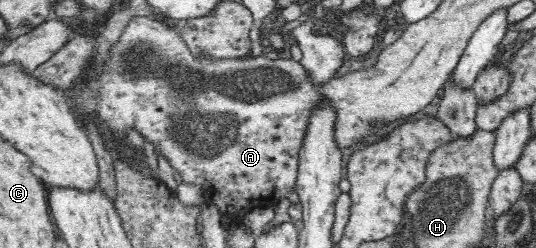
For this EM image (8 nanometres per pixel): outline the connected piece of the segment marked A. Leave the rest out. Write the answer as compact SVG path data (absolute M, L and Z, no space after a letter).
M134 16L130 18L130 24L125 26L126 30L122 32L120 41L113 47L113 55L105 67L105 72L102 77L96 77L96 74L90 72L87 79L77 81L73 88L64 91L65 98L71 104L74 114L77 113L81 118L86 118L92 115L94 120L101 118L108 124L108 128L126 132L127 128L136 128L140 131L144 138L150 139L154 143L156 153L163 154L166 157L172 168L175 170L177 178L182 178L184 181L196 183L200 189L204 190L206 200L212 204L216 204L220 208L220 214L224 218L226 227L231 227L232 223L237 223L238 218L244 218L245 211L250 207L260 205L268 206L286 196L286 189L295 185L297 158L302 148L302 136L306 132L306 124L308 124L308 114L312 110L312 106L316 104L316 92L308 82L306 82L306 71L302 69L300 62L294 62L292 59L279 59L270 61L265 55L260 55L256 50L253 54L243 58L234 58L234 60L198 60L188 47L184 45L184 41L180 39L180 35L174 28L162 25L162 22L156 21L152 17Z

